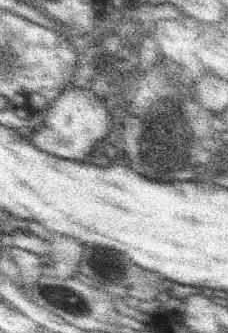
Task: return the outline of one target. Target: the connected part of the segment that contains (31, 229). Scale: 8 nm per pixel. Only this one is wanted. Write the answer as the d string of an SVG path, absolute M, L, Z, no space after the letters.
M29 221L27 223L27 233L41 237L43 241L49 243L49 259L47 263L53 265L55 269L55 277L59 279L71 279L77 271L79 271L79 261L81 261L81 253L85 249L85 243L75 241L75 237L63 235L63 233L53 233L47 227L39 225L37 221Z

